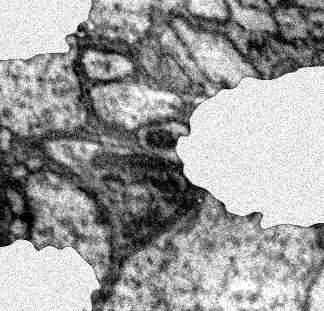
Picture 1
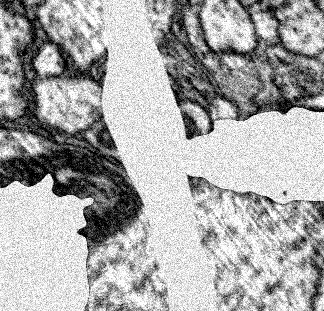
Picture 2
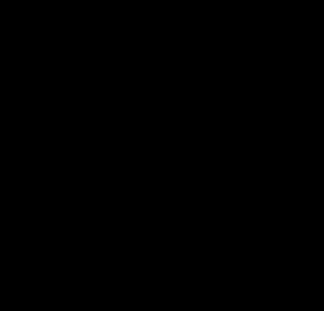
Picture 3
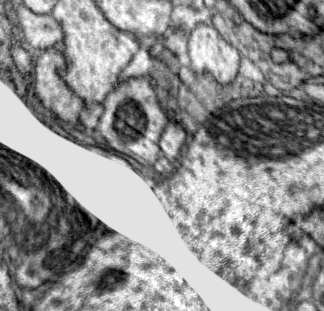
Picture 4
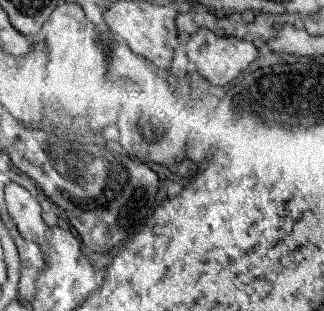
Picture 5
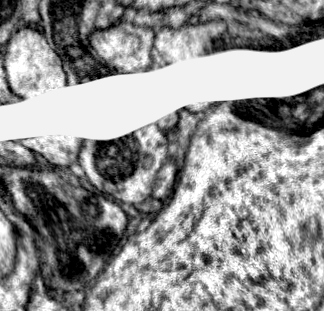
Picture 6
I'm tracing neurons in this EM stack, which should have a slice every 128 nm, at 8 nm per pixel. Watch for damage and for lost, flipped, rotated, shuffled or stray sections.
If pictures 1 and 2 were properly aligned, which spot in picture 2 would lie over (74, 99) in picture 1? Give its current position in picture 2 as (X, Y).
(28, 95)

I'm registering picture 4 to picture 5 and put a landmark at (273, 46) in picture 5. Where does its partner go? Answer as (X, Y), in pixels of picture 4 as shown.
(262, 71)

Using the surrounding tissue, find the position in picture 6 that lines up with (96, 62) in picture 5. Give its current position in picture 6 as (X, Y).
(64, 59)

